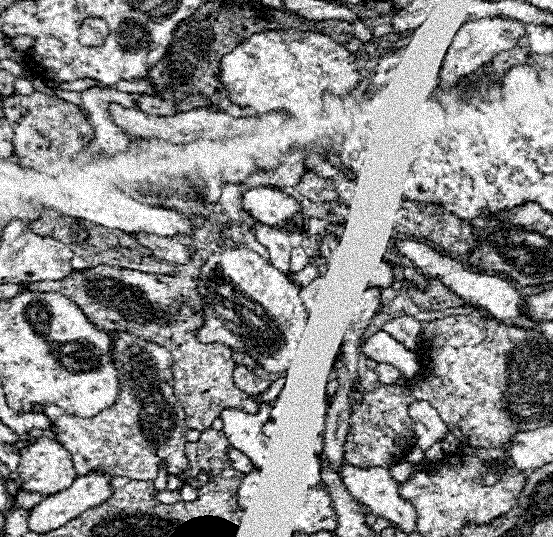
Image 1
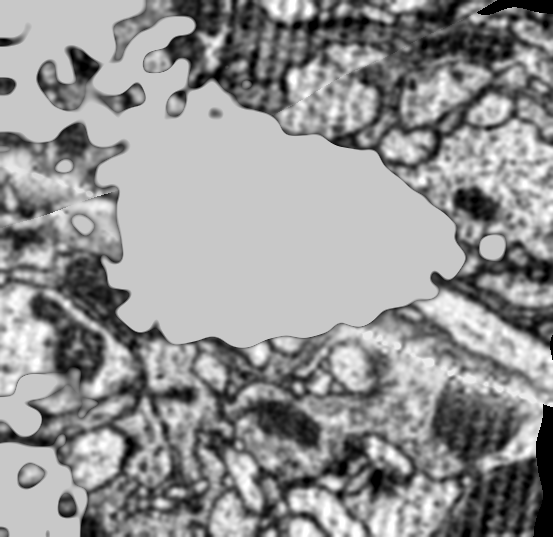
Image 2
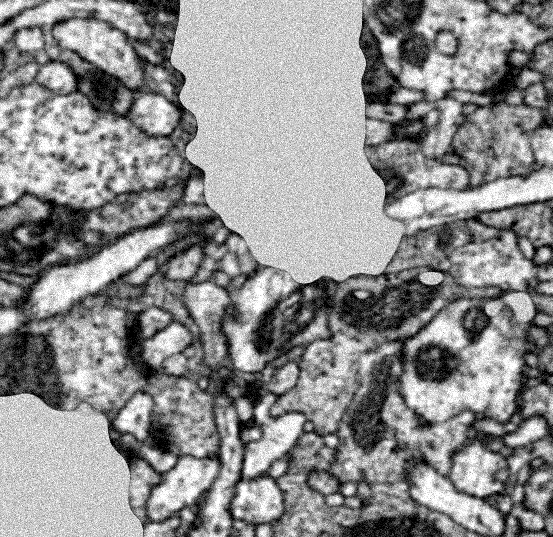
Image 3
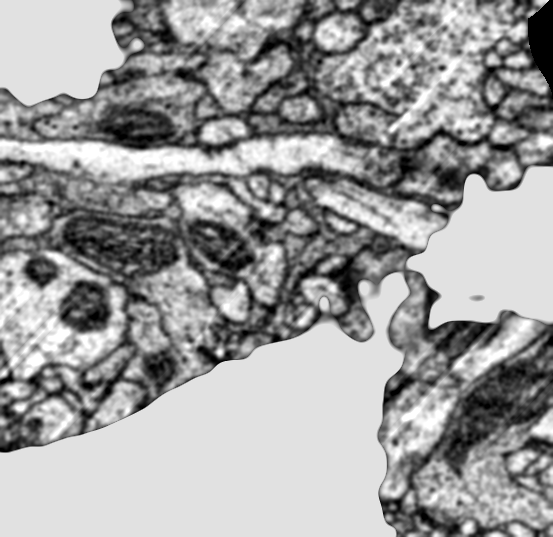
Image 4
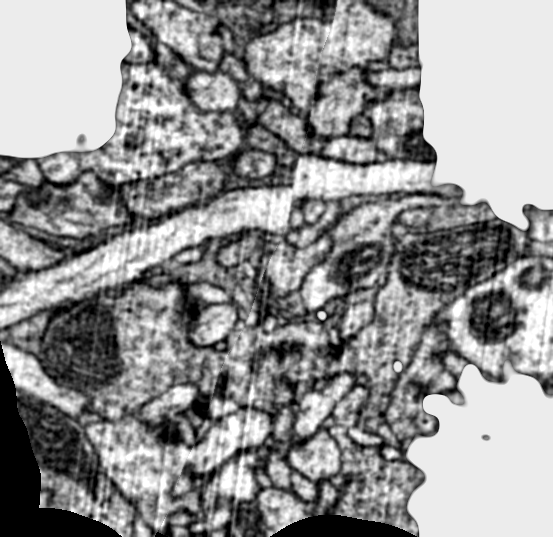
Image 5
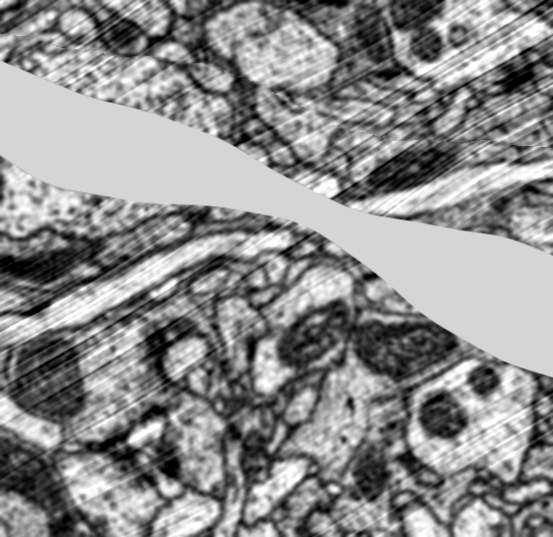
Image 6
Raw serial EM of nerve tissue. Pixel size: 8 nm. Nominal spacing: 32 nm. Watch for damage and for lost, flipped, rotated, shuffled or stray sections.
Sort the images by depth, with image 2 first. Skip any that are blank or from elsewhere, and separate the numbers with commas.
2, 5, 4, 6, 3, 1

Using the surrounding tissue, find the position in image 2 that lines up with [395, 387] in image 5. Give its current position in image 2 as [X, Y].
[165, 436]

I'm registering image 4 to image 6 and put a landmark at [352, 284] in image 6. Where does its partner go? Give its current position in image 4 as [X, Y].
[179, 196]

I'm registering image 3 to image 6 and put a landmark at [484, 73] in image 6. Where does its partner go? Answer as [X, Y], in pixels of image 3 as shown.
[472, 83]

